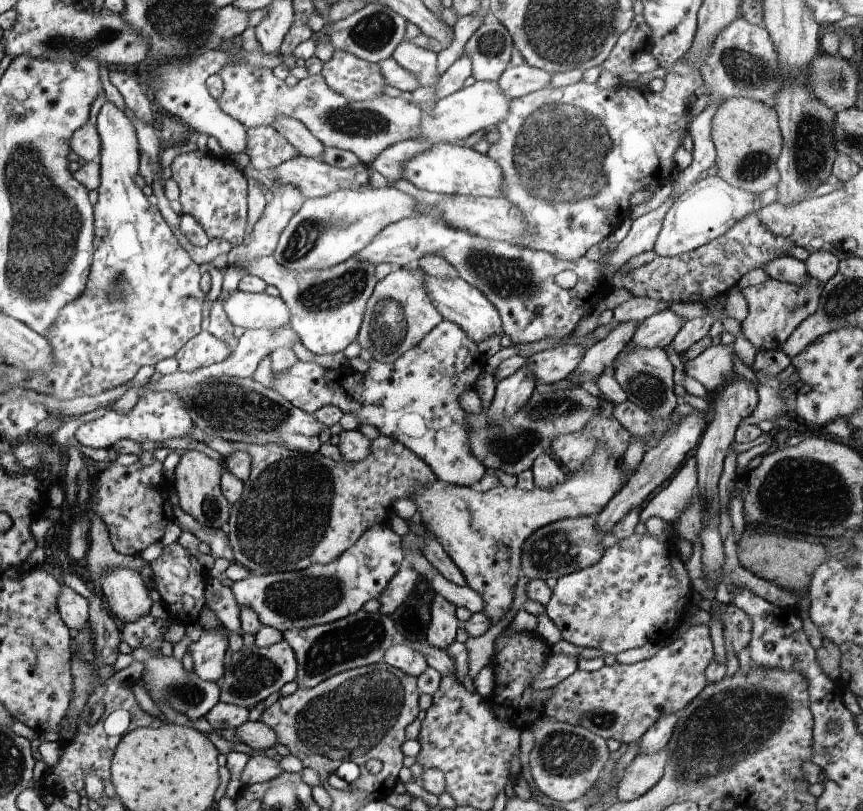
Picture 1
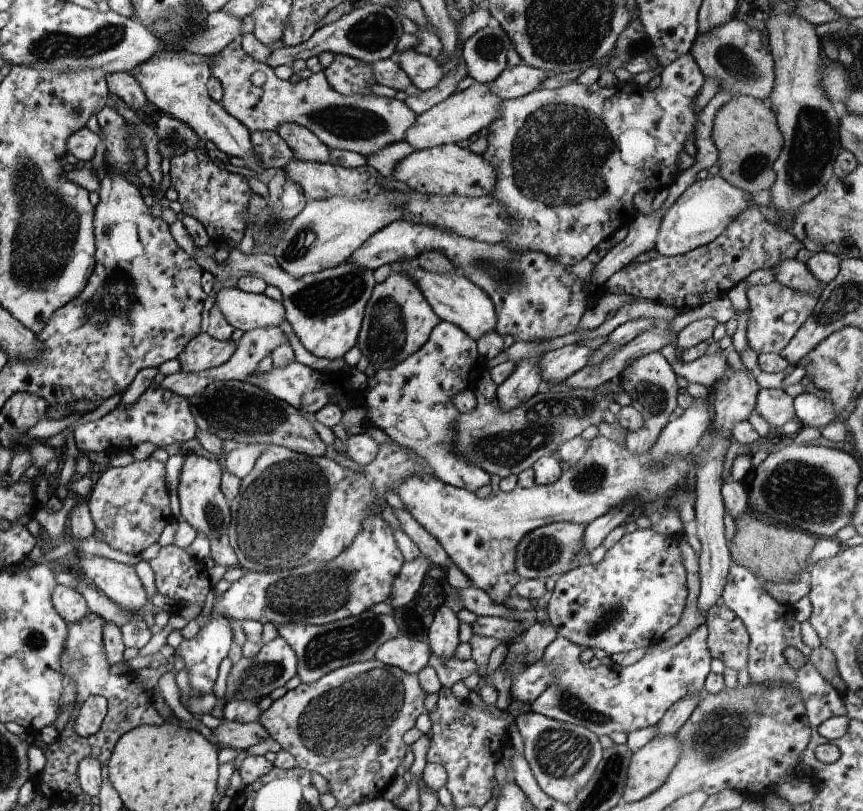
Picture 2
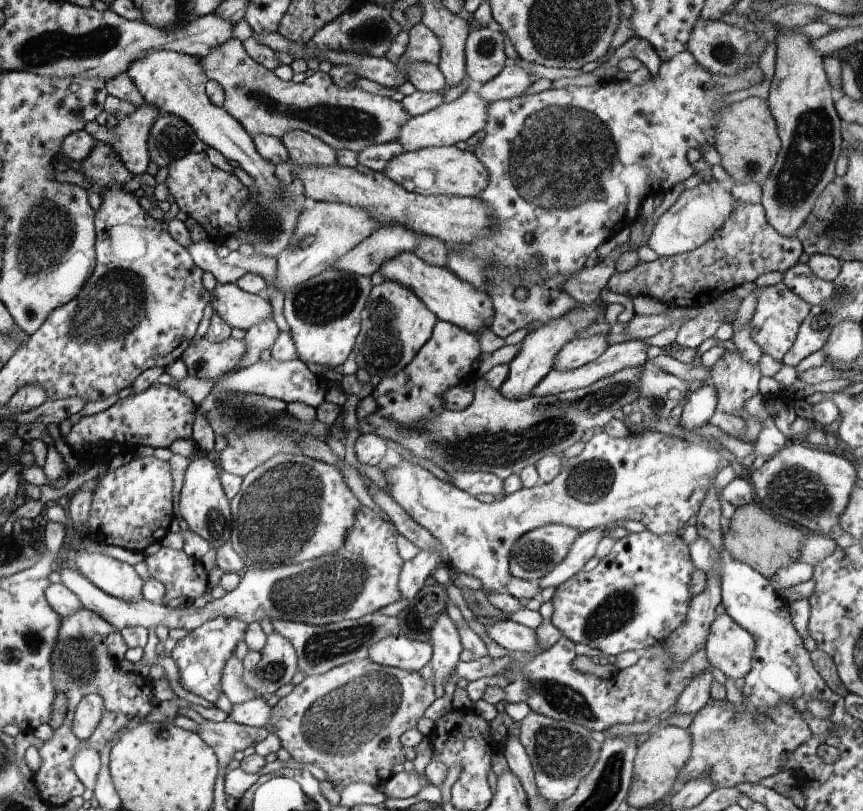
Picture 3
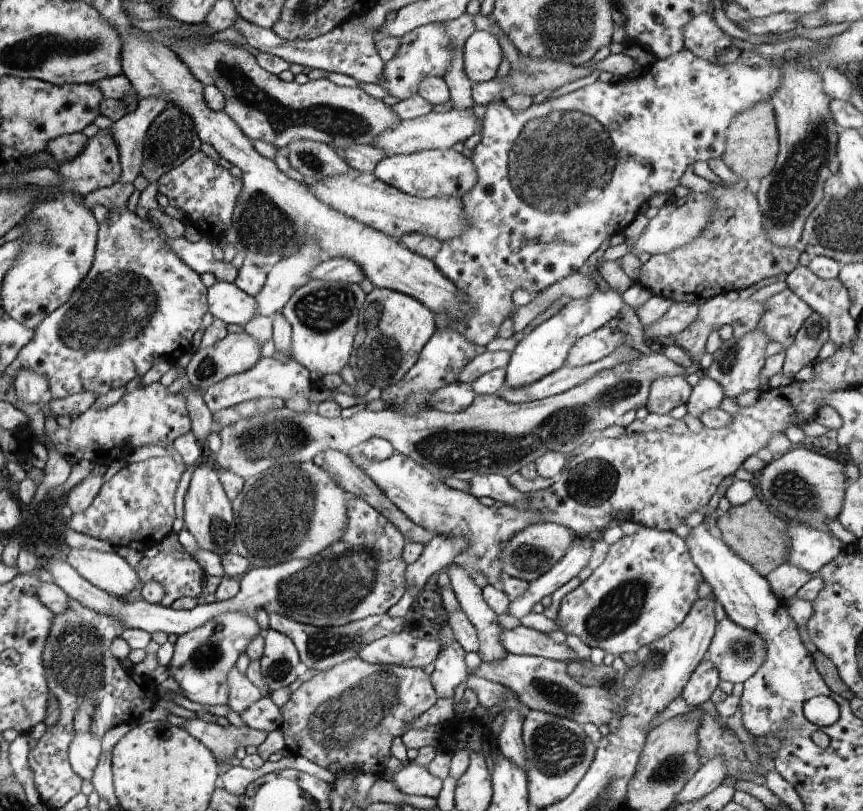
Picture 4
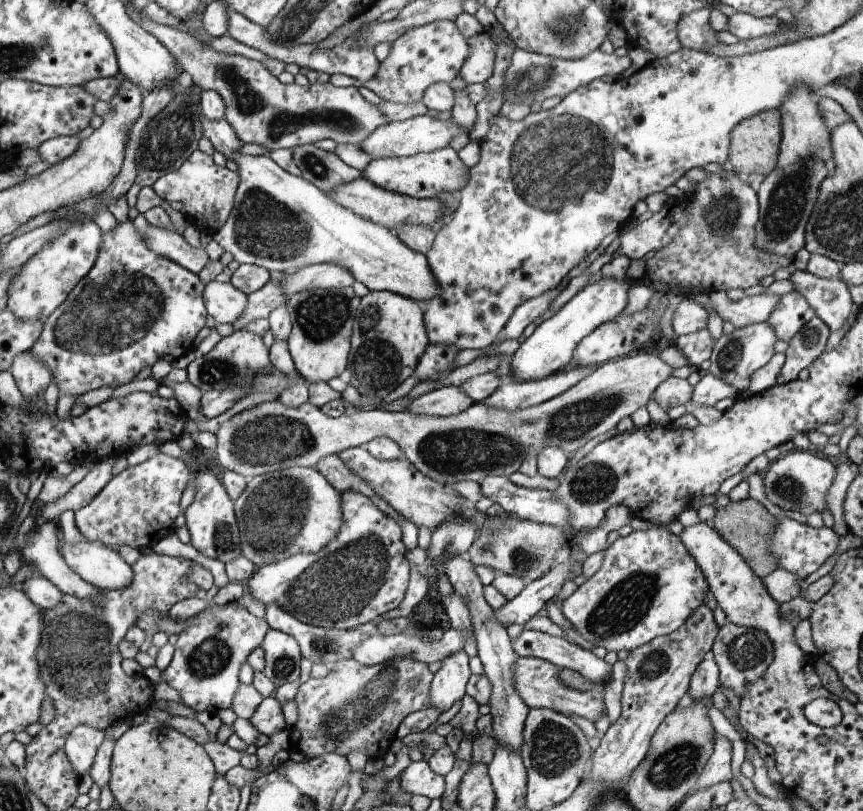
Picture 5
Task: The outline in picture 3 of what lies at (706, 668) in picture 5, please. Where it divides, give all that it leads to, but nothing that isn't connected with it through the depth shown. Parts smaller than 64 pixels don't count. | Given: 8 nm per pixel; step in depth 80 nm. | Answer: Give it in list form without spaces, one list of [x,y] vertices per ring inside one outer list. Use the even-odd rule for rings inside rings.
[[[710,668],[695,677],[682,691],[676,701],[675,713],[672,716],[697,713],[712,698],[712,684],[714,684],[714,676]]]

